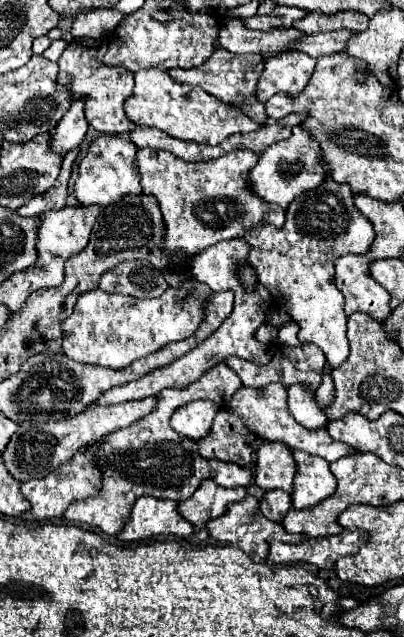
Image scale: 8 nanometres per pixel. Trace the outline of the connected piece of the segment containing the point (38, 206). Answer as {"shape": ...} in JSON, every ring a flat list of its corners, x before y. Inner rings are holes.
{"shape":[[71,150,69,154,63,156,61,160,61,172,53,184,53,188,49,188,47,192,43,192,41,196,35,196,29,204,31,206,23,206,19,208,17,212,21,216,33,216,33,214,41,214,45,210,57,210,57,208,63,208,65,206,65,200,67,200,67,180,69,180,69,174,71,174,71,164,73,160,77,158,77,150]]}

